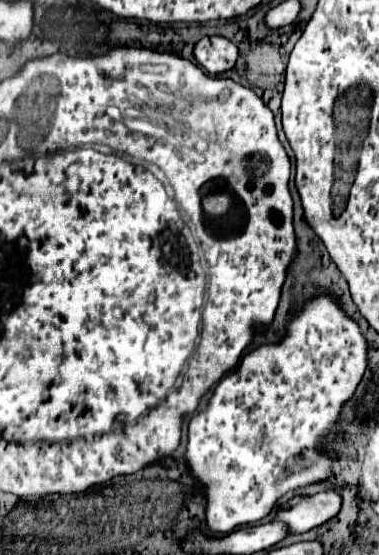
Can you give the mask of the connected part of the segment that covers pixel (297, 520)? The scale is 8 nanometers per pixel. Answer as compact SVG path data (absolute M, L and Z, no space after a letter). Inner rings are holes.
M333 490L319 492L315 496L295 496L277 512L275 520L285 522L293 534L309 532L337 516L341 502L343 498Z

